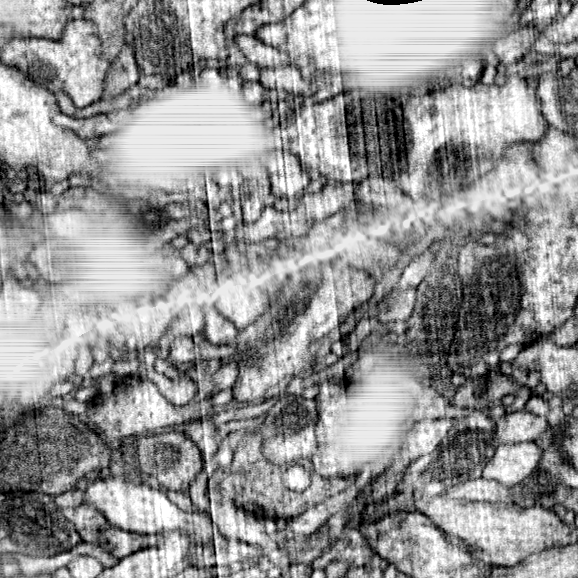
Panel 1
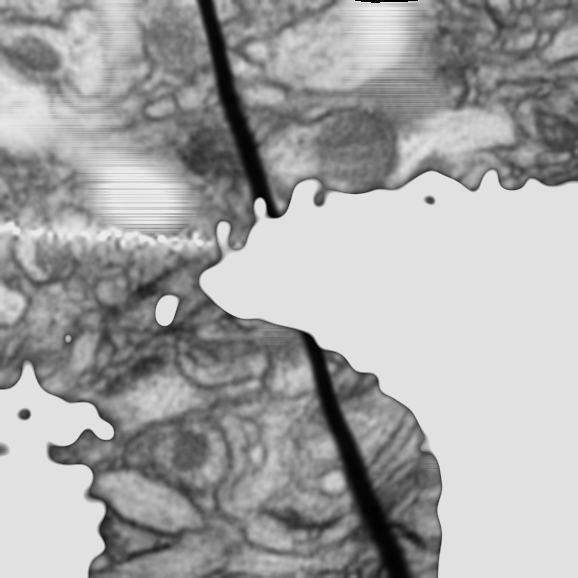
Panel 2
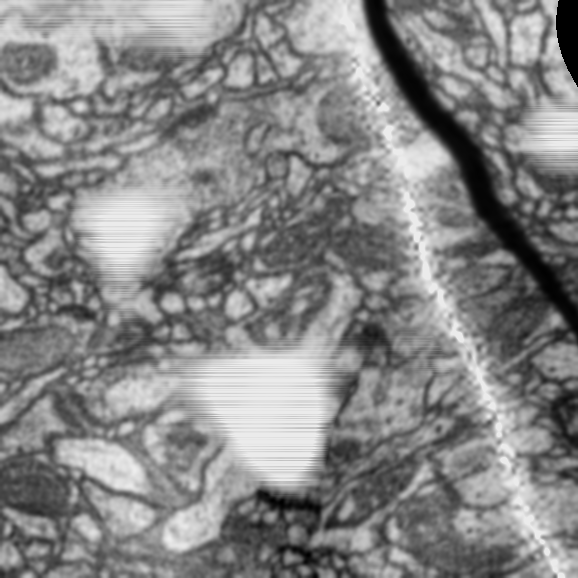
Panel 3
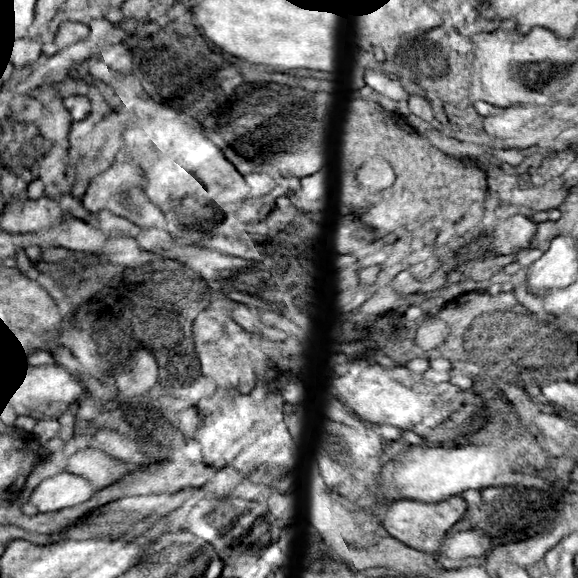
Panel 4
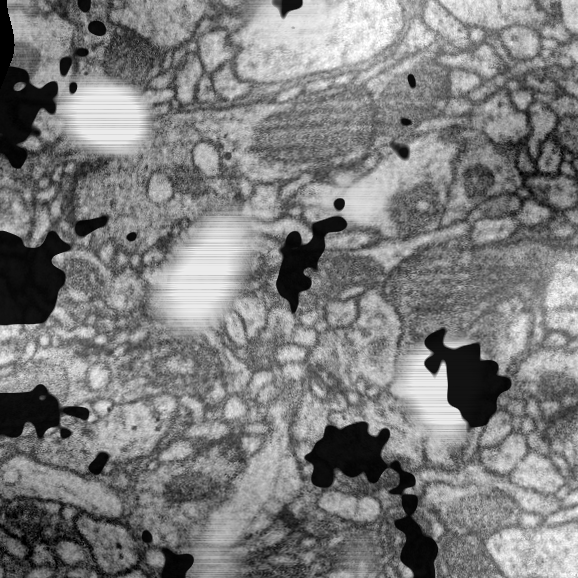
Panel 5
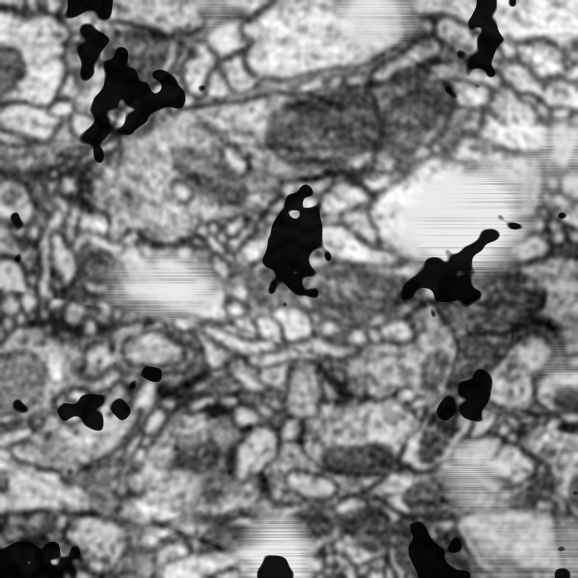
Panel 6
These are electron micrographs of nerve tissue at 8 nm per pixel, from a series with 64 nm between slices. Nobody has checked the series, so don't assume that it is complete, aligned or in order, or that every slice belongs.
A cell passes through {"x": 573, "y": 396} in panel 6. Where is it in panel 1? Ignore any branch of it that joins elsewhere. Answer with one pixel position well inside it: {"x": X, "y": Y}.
{"x": 573, "y": 374}

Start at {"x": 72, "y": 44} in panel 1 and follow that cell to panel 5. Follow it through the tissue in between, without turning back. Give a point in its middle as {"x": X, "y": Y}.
{"x": 19, "y": 54}

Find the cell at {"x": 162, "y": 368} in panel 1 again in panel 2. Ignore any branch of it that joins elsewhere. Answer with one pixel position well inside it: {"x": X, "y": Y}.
{"x": 203, "y": 358}

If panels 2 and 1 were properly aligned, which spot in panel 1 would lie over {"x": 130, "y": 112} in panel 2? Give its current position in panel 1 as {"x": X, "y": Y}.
{"x": 120, "y": 116}

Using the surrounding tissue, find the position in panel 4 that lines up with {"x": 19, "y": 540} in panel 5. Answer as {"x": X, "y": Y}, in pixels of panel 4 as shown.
{"x": 532, "y": 537}

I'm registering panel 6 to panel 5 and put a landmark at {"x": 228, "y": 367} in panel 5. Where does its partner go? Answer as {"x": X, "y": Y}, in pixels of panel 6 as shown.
{"x": 211, "y": 349}

